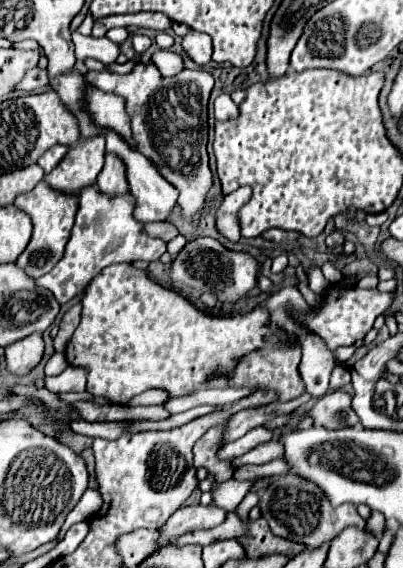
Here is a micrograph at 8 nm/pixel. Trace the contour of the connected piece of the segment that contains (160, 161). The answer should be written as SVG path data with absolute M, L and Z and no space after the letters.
M135 62L129 74L113 72L89 72L87 80L91 86L117 94L127 100L125 110L131 118L131 136L137 150L155 164L161 172L191 172L193 178L185 178L185 186L175 186L179 190L177 206L181 208L181 218L187 222L197 222L205 210L207 192L213 184L207 156L207 102L213 90L213 76L203 70L183 70L177 76L165 78L159 74L155 64Z

